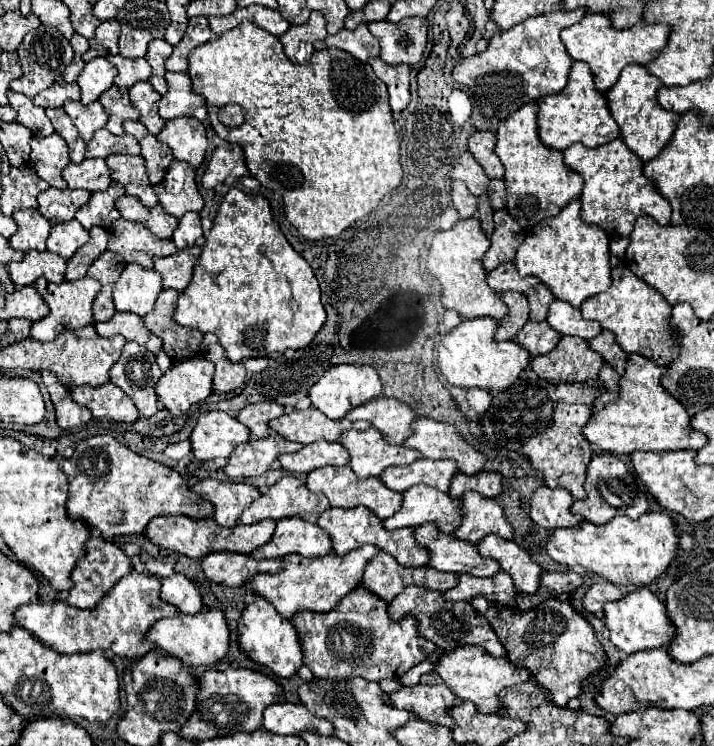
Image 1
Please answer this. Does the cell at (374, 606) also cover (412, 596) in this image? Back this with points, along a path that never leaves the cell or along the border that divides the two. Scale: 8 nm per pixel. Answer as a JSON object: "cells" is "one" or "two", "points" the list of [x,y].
{"cells":"two","points":[[390,602],[389,611],[394,620],[402,619],[405,615],[413,615],[413,617],[417,618],[419,633],[429,641],[432,641],[436,646]]}

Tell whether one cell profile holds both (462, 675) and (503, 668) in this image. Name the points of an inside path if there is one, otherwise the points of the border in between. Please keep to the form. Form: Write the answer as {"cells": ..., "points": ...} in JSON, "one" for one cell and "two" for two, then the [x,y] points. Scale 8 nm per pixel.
{"cells":"one","points":[[489,684]]}

